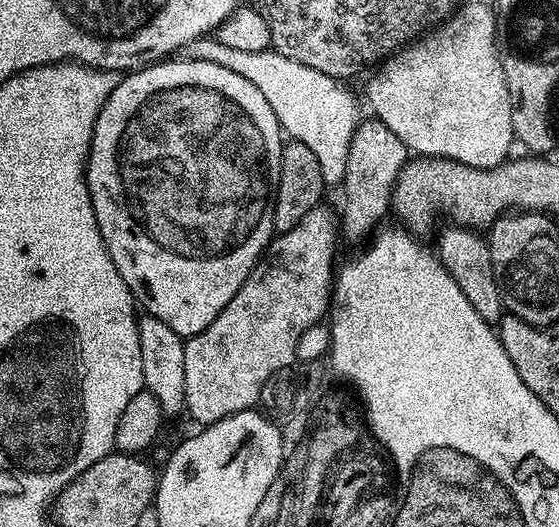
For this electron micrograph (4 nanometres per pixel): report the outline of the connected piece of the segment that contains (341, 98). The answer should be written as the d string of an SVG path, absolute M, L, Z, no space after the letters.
M216 38L193 40L187 45L187 56L191 60L215 62L215 66L235 70L235 74L247 78L247 82L251 82L251 86L255 86L255 90L267 98L267 106L275 110L275 118L281 124L282 133L290 140L303 142L303 146L308 146L315 158L319 158L323 182L327 186L342 183L348 166L352 136L363 113L357 109L356 98L341 85L344 83L340 79L319 70L311 70L311 66L303 66L303 62L295 62L272 50L235 50L232 46L223 46L223 42Z

